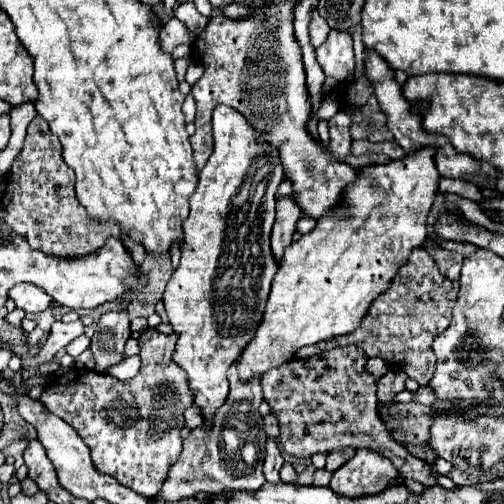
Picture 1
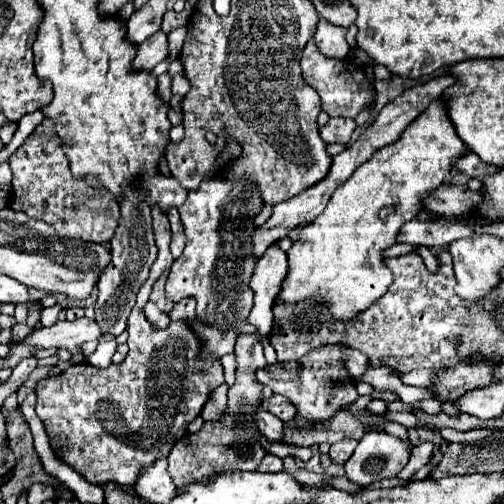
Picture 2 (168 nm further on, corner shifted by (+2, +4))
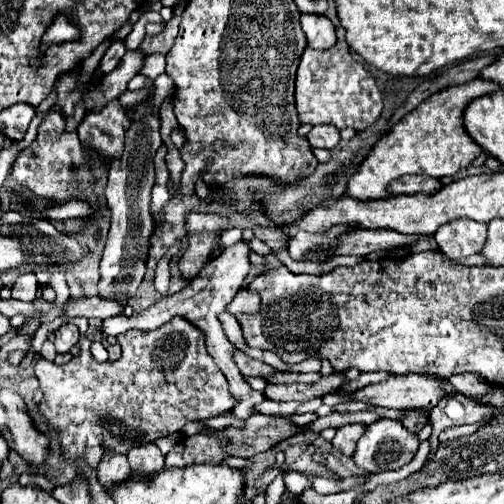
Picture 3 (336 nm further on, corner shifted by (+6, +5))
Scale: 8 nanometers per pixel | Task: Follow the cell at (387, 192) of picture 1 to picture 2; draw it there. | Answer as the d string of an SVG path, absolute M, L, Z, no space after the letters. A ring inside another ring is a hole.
M440 99L432 101L430 107L406 127L396 143L382 147L372 155L370 161L358 167L350 175L350 179L332 193L324 213L300 231L298 241L294 241L294 245L288 249L288 273L276 299L284 303L300 303L312 299L316 307L326 309L336 321L354 319L370 305L374 305L388 291L394 279L392 271L384 263L384 251L398 241L398 231L402 229L402 225L414 219L420 209L424 209L424 199L442 185L442 181L452 171L452 161L464 151L466 145L456 135L454 125L446 115L444 103ZM384 207L392 207L396 211L382 219L378 213Z

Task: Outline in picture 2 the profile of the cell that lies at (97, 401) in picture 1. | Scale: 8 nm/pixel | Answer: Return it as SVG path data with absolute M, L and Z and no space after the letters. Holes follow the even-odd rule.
M154 207L152 219L158 257L128 317L130 353L126 359L106 369L78 363L60 375L44 377L36 383L36 413L46 425L48 437L54 445L62 447L62 459L94 485L116 481L132 487L144 467L150 467L150 463L170 453L172 445L184 437L188 423L200 415L208 393L224 383L220 363L196 359L200 341L184 321L170 323L170 327L160 331L154 329L144 315L144 305L148 303L154 283L174 263L170 255L168 217ZM162 351L170 351L172 355L156 355ZM180 351L184 351L184 355L180 355Z

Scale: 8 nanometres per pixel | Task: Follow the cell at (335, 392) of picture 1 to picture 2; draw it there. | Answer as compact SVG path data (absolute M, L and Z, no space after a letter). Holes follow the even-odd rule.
M324 345L320 349L310 351L300 361L266 365L256 371L256 377L262 385L268 385L276 395L286 397L296 407L296 415L304 421L306 429L310 429L318 423L330 421L338 411L346 409L360 397L344 359L336 361L336 353L344 353L346 349L348 347L342 345Z

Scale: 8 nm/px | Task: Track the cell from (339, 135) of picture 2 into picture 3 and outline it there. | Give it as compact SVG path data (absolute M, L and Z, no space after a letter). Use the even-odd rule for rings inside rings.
M314 126L306 138L312 148L332 150L340 142L340 132L334 126Z

